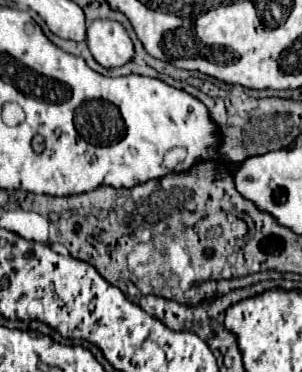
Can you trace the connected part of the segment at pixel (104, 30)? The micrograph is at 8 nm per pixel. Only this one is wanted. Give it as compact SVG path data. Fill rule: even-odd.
M96 19L88 27L88 47L94 59L106 67L122 67L134 57L134 45L128 31L110 19Z

